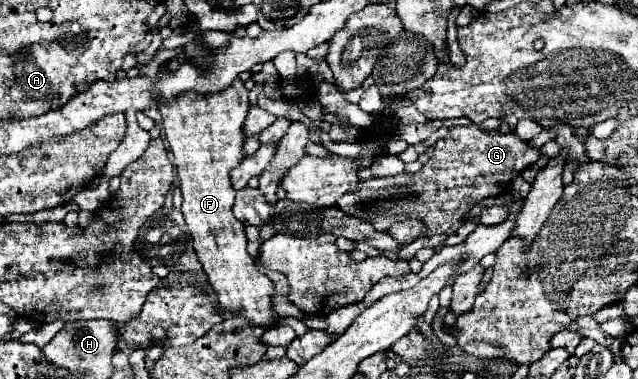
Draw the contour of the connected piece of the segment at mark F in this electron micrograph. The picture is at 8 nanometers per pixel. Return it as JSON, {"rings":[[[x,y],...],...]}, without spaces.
{"rings":[[[235,78],[229,88],[223,92],[209,94],[199,94],[199,92],[181,92],[179,96],[171,100],[159,100],[159,112],[163,116],[163,128],[165,128],[165,138],[169,142],[169,148],[173,152],[173,164],[177,168],[179,176],[179,188],[183,194],[183,218],[189,228],[189,234],[193,238],[193,248],[197,252],[199,262],[203,264],[203,270],[209,278],[209,284],[213,286],[219,306],[235,312],[239,316],[249,318],[253,324],[259,324],[263,328],[271,328],[269,322],[273,318],[273,308],[271,308],[271,294],[273,294],[273,284],[271,280],[259,272],[255,266],[255,260],[247,254],[247,236],[245,236],[245,226],[233,216],[231,208],[235,202],[235,190],[231,188],[231,178],[229,172],[243,160],[243,120],[249,112],[249,98],[247,90],[241,82],[241,78]]]}

